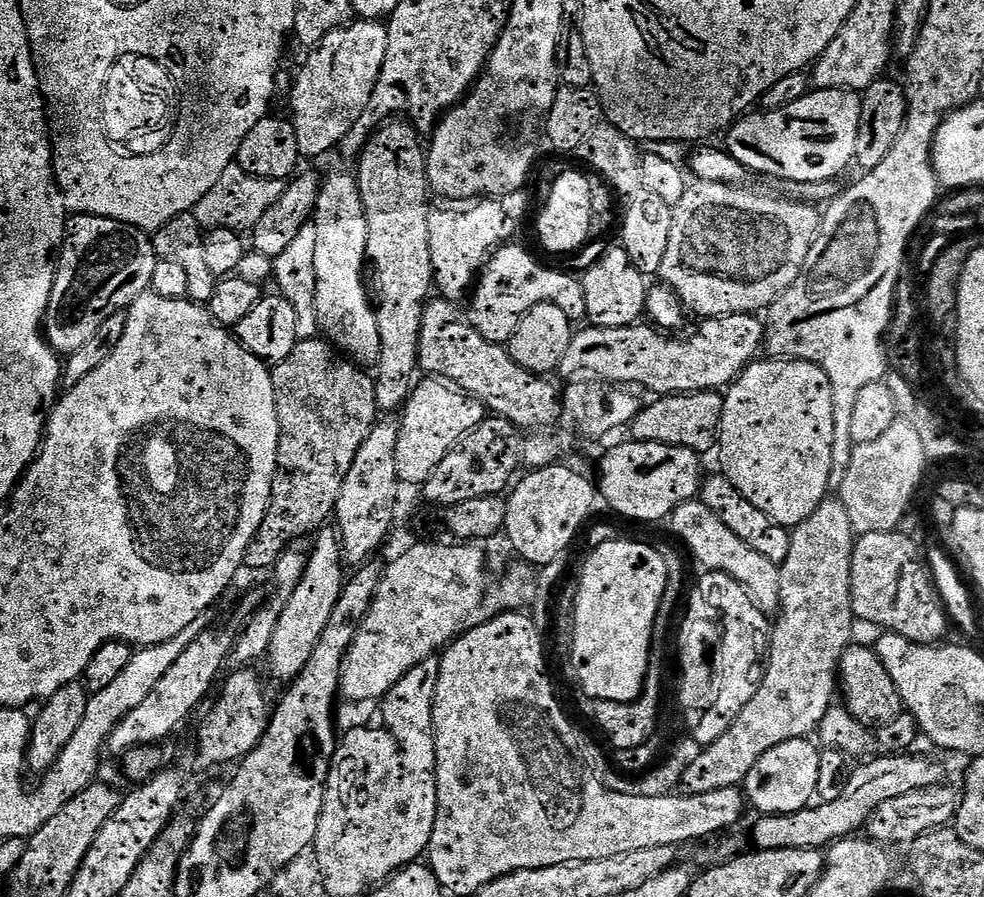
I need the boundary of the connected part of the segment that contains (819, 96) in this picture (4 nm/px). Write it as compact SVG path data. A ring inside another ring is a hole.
M822 88L819 90L809 90L802 98L798 98L796 102L790 102L781 108L773 108L771 110L756 110L751 114L744 114L739 117L727 129L728 144L726 150L734 158L738 158L738 162L742 162L742 166L748 168L749 173L756 174L761 172L764 176L777 176L780 182L793 180L794 182L822 182L823 180L836 180L839 172L854 160L854 138L858 138L858 118L860 117L860 101L861 97L855 92L844 92L841 88Z

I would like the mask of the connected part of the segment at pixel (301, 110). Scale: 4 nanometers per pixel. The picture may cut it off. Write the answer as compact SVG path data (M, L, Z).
M356 18L342 28L333 28L309 51L312 53L292 84L290 119L301 157L326 155L364 113L382 70L387 41L388 30L381 21Z

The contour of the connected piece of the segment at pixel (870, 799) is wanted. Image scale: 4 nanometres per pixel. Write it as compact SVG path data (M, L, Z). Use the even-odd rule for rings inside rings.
M876 754L873 760L865 759L851 769L848 781L838 798L825 800L797 812L781 811L781 816L764 816L752 828L751 847L756 850L827 849L836 840L859 833L872 811L890 798L908 794L910 790L935 788L941 783L944 772L932 760L912 754Z

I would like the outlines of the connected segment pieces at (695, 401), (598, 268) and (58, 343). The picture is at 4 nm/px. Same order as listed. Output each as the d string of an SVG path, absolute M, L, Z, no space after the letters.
M719 391L686 392L677 396L656 396L653 404L645 403L630 425L631 439L658 442L705 454L717 447L724 396Z
M619 246L608 248L600 261L582 276L584 286L584 315L593 328L628 328L645 315L648 304L649 281L636 269L634 262Z
M73 215L64 234L64 243L58 249L54 286L50 290L48 309L44 312L44 339L61 357L82 351L91 342L92 335L119 308L120 311L127 309L132 299L151 285L148 283L152 280L152 271L155 270L156 264L158 265L158 257L149 233L126 222L118 222L114 218Z

